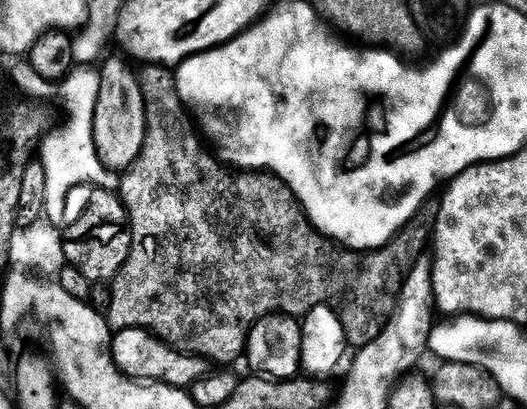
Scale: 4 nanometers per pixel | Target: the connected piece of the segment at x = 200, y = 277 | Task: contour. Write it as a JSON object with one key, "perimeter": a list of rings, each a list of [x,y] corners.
{"perimeter":[[[145,64],[138,76],[146,107],[146,135],[138,159],[120,179],[118,196],[124,202],[132,224],[132,250],[110,285],[112,298],[106,310],[110,329],[145,329],[176,352],[208,363],[236,361],[239,357],[241,360],[248,348],[252,326],[257,322],[252,317],[252,305],[266,310],[264,303],[246,301],[246,293],[252,293],[252,289],[246,287],[268,279],[269,315],[277,312],[272,305],[270,283],[276,281],[280,285],[279,312],[300,319],[314,307],[329,305],[338,315],[348,345],[353,350],[359,351],[374,343],[381,330],[395,317],[403,285],[420,257],[425,256],[427,249],[424,248],[427,245],[429,248],[430,231],[436,228],[437,206],[425,204],[409,224],[397,231],[392,245],[388,245],[384,253],[369,257],[344,253],[344,249],[335,249],[322,240],[312,221],[306,219],[300,200],[282,178],[263,171],[235,173],[221,167],[198,136],[197,126],[176,90],[171,68]]]}

